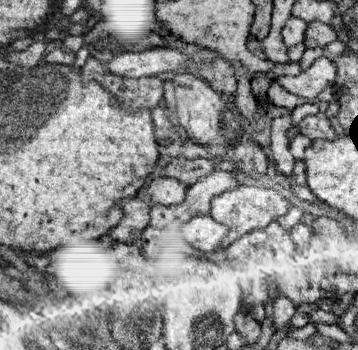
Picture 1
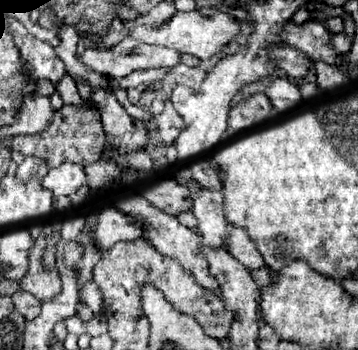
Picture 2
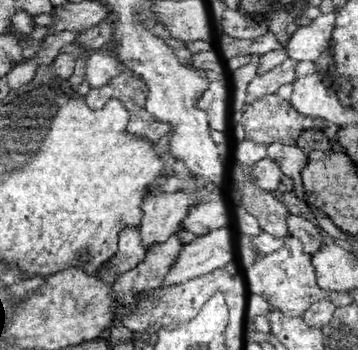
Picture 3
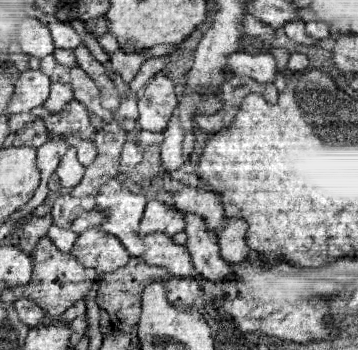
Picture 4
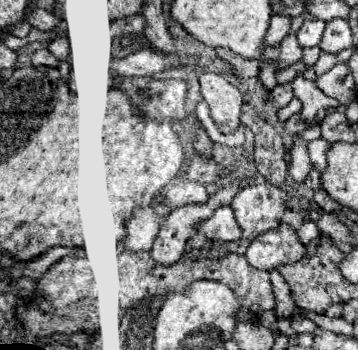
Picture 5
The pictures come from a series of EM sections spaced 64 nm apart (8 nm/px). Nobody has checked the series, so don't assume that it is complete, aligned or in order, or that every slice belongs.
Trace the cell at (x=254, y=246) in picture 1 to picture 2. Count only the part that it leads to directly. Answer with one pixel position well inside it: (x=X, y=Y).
(x=111, y=226)

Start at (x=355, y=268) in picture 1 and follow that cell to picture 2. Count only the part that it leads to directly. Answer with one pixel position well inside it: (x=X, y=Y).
(x=12, y=250)

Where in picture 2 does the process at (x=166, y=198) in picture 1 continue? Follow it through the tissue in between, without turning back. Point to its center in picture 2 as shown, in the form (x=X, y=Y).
(x=206, y=205)

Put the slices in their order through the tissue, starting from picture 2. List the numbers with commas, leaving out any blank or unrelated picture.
2, 3, 4, 5, 1

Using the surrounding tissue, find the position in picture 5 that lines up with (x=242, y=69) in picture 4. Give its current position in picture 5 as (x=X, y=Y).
(x=131, y=69)

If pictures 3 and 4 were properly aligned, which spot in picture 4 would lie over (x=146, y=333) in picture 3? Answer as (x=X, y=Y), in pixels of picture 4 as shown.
(x=225, y=333)

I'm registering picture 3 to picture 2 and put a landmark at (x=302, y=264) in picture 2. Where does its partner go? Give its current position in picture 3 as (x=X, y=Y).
(x=61, y=273)

